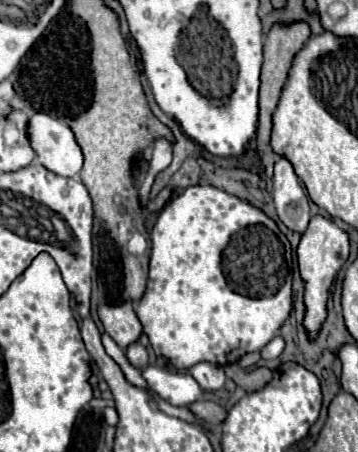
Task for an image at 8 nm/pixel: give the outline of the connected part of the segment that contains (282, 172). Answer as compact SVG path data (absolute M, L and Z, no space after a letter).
M277 157L273 175L273 199L279 219L293 231L303 233L311 219L309 199L299 185L293 165L285 157Z

